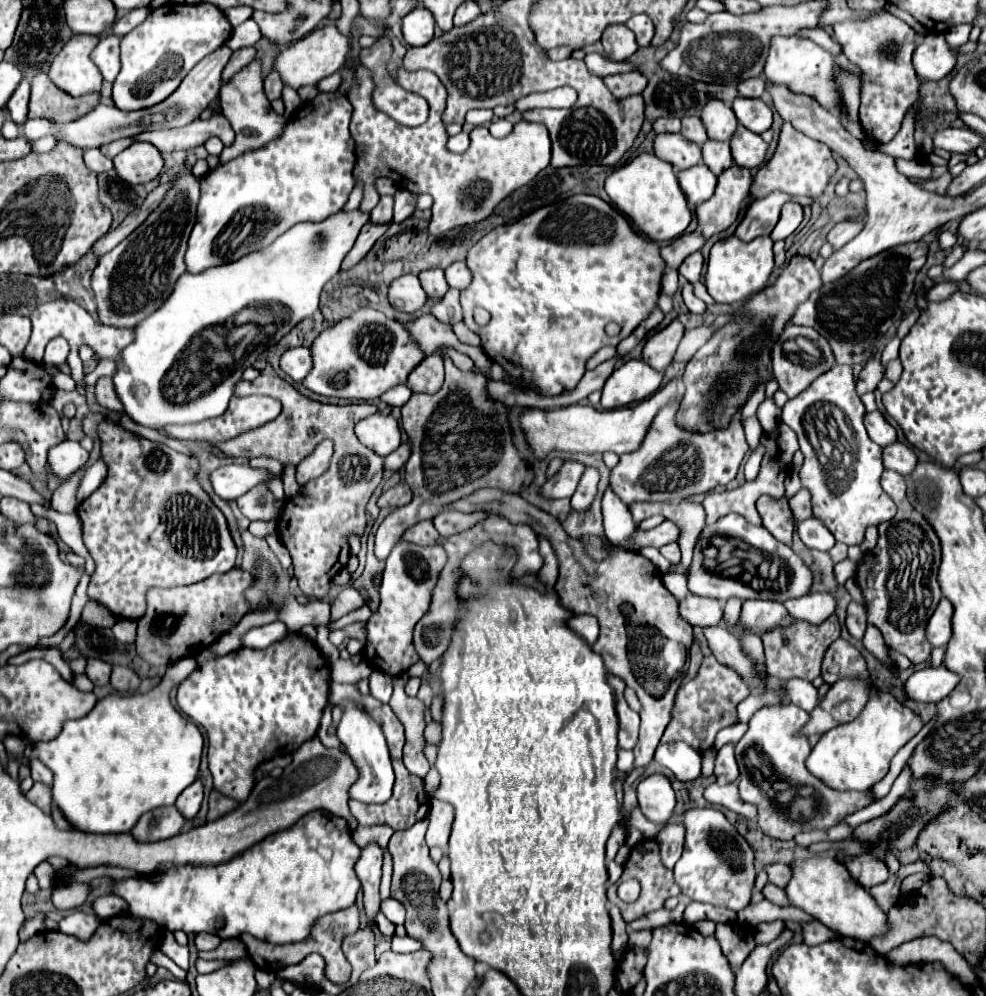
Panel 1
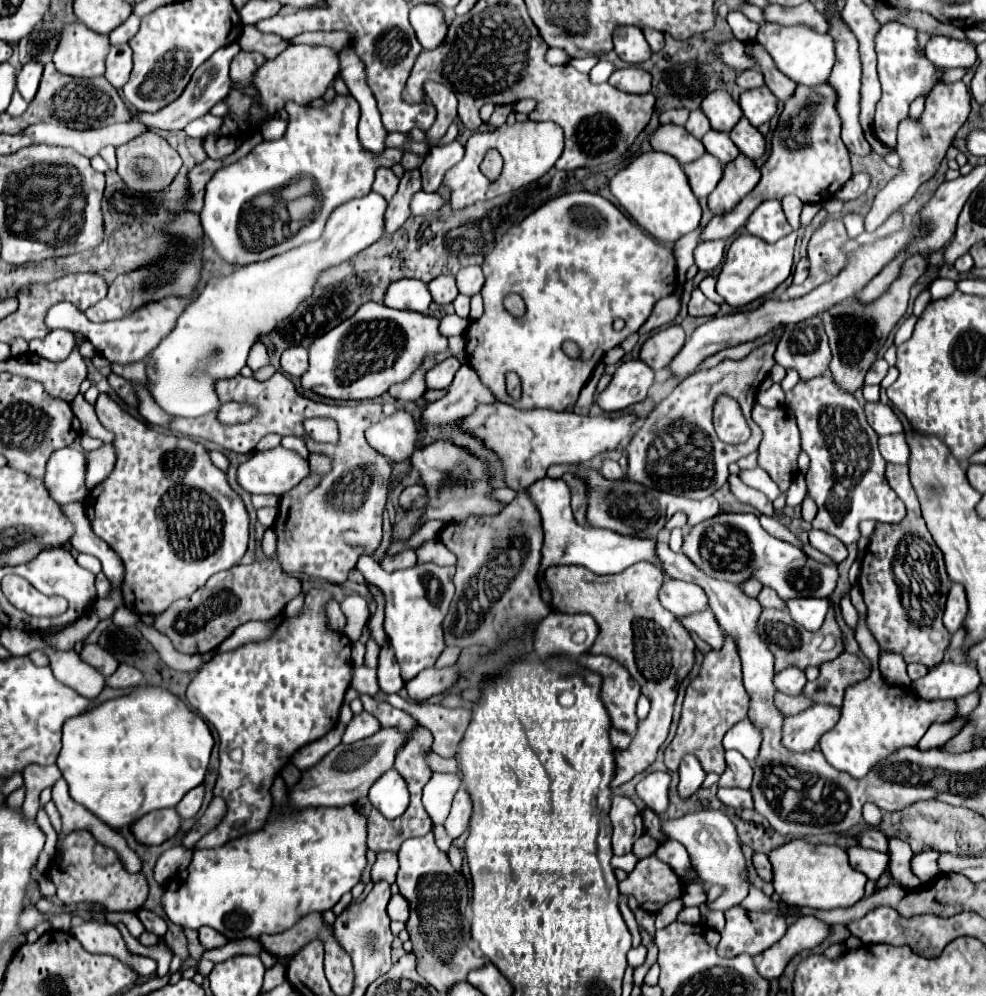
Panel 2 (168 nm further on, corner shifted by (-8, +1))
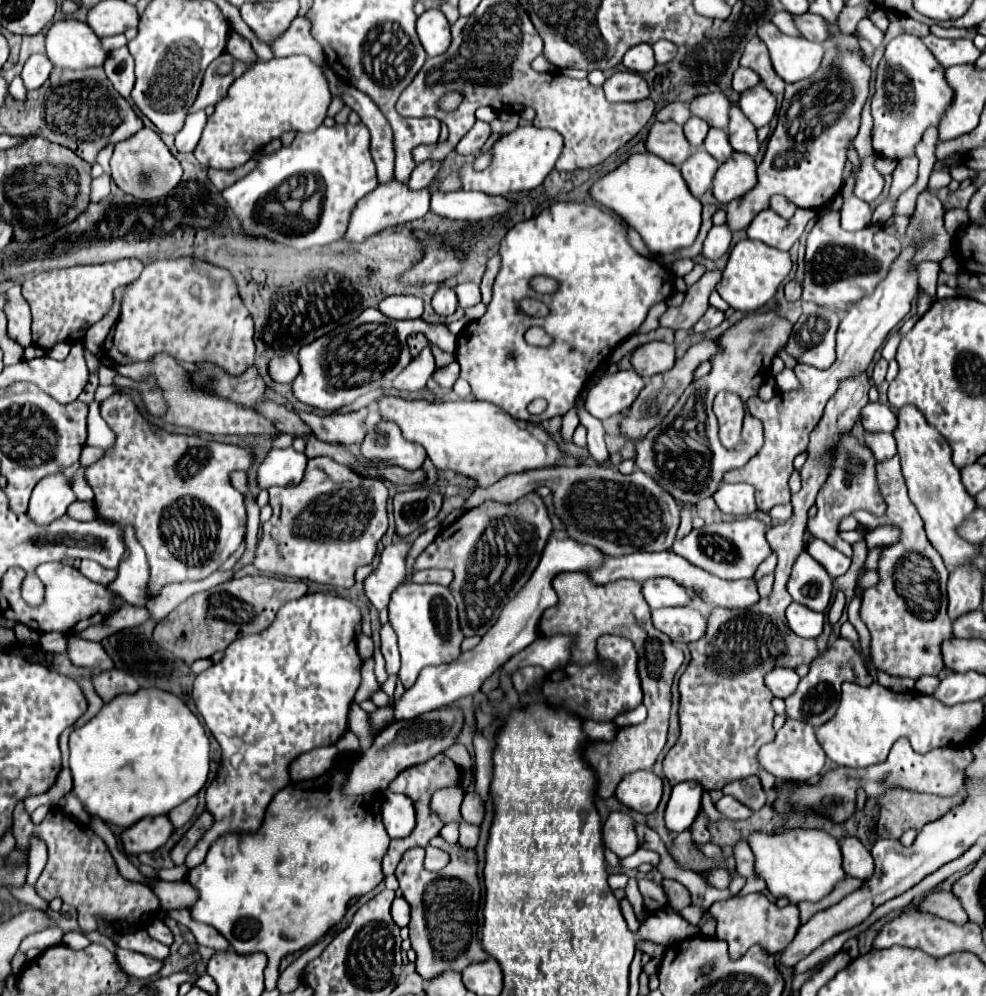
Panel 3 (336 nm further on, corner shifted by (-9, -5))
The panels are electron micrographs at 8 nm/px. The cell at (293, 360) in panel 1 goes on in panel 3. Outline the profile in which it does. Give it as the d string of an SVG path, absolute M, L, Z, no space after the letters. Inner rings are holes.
M291 353L273 357L269 361L269 375L277 383L293 383L293 379L297 377L297 371L299 371L299 363L297 363L297 357Z

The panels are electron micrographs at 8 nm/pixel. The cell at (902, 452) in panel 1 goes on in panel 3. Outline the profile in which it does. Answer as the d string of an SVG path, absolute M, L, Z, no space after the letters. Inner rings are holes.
M865 433L865 445L871 449L875 461L891 459L897 453L897 445L891 433Z

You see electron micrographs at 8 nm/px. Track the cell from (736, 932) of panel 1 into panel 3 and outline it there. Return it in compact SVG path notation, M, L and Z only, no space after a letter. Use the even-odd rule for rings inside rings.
M751 893L745 897L717 901L711 905L709 913L717 919L717 939L729 943L729 955L733 955L735 959L739 959L753 945L761 945L771 955L781 953L793 941L797 929L801 927L797 905L777 907L763 893Z

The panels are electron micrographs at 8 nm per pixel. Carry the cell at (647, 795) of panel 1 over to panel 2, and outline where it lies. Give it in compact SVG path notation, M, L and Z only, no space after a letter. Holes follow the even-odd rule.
M654 771L636 785L636 793L646 803L646 807L650 807L654 813L662 815L662 813L666 813L666 809L670 805L670 799L668 799L670 781L672 781L672 777L668 771Z

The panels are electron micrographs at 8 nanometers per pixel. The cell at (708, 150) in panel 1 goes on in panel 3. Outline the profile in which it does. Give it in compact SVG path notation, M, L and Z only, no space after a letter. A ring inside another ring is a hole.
M709 129L703 147L705 147L719 163L725 163L725 161L731 157L731 153L733 153L733 147L729 145L727 135L725 135L723 129Z

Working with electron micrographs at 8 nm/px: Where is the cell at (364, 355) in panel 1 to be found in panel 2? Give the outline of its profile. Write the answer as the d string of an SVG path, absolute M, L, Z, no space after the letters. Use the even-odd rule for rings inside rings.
M364 303L348 321L310 345L310 369L302 375L302 387L330 399L376 399L394 383L406 381L426 355L444 351L448 351L448 339L438 331L436 317Z

